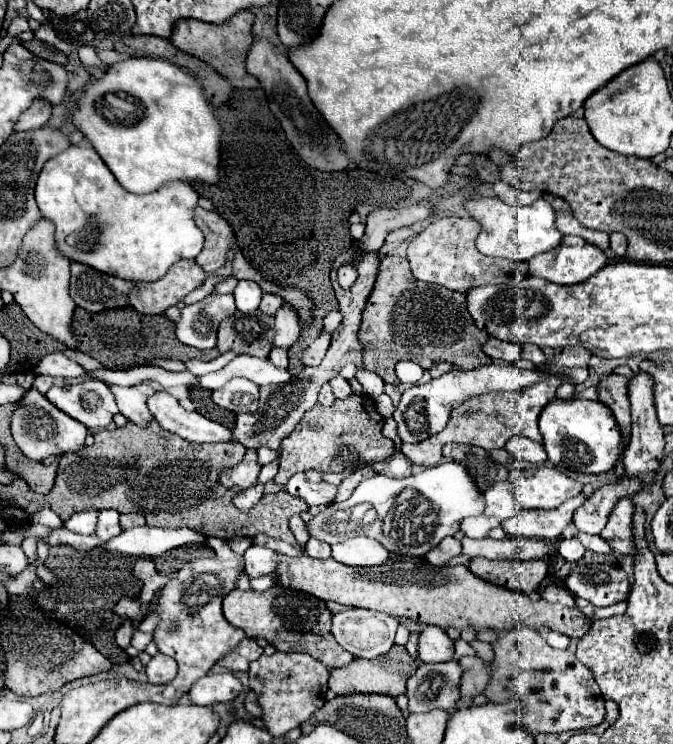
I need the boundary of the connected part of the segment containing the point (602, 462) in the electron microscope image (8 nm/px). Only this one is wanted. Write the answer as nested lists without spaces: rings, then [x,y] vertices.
[[[555,399],[543,409],[539,417],[539,431],[543,435],[543,447],[549,461],[565,471],[601,475],[611,471],[625,451],[623,427],[615,421],[611,409],[599,401]]]

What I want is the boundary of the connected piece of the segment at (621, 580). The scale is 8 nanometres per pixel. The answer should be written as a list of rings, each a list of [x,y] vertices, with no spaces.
[[[595,563],[577,565],[565,579],[569,591],[587,599],[595,607],[611,607],[627,601],[629,577],[619,565]]]

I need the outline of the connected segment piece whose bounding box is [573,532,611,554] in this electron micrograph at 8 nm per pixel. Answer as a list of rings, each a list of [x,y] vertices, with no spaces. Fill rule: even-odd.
[[[577,533],[573,538],[578,540],[586,550],[593,551],[600,554],[607,554],[611,551],[609,544],[603,540],[600,535],[588,535],[585,533]]]

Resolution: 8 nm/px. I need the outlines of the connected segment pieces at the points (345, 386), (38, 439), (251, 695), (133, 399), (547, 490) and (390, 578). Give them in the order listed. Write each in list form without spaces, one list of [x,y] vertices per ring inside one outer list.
[[[341,375],[333,377],[333,379],[329,381],[329,385],[331,385],[331,389],[333,389],[333,395],[335,395],[335,397],[339,397],[339,399],[343,399],[343,397],[351,395],[351,387],[349,387],[349,381],[347,381],[347,379],[343,379]]]
[[[29,389],[23,401],[19,403],[19,409],[13,413],[11,421],[11,433],[19,449],[33,461],[47,459],[51,455],[61,457],[65,453],[75,453],[85,447],[85,437],[87,437],[87,427],[83,427],[79,421],[71,419],[63,411],[59,411],[55,405],[51,405],[45,395],[41,395],[35,389]]]
[[[249,691],[245,699],[244,705],[247,712],[251,715],[252,718],[259,718],[261,716],[261,709],[256,702],[257,696],[253,691]]]
[[[141,383],[141,385],[133,385],[133,387],[119,387],[119,385],[109,385],[109,389],[115,395],[115,401],[119,405],[119,411],[133,423],[137,425],[147,425],[153,417],[147,409],[147,399],[157,391],[153,385],[149,383]]]
[[[547,465],[523,469],[513,483],[521,509],[557,509],[565,499],[577,497],[583,489],[579,481]]]
[[[279,555],[279,563],[275,569],[275,579],[283,587],[291,587],[297,591],[305,591],[323,601],[335,601],[347,607],[361,607],[373,611],[385,611],[397,617],[407,617],[425,625],[437,625],[441,629],[447,627],[489,627],[499,631],[511,631],[515,627],[531,627],[541,629],[549,627],[553,631],[565,633],[569,637],[581,639],[589,633],[591,621],[575,607],[563,607],[559,603],[533,601],[527,595],[501,589],[497,585],[489,585],[487,581],[475,577],[467,567],[433,567],[423,559],[409,561],[391,561],[381,567],[349,567],[333,557],[315,559],[305,555],[289,557]]]

